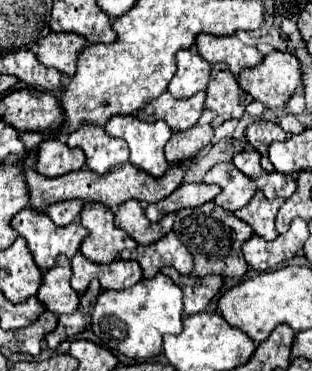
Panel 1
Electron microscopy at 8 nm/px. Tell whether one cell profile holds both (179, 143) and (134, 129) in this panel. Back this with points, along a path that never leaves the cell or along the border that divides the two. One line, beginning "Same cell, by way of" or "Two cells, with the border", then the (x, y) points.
Two cells, with the border (170, 166), (169, 162), (166, 160), (165, 157), (165, 147), (168, 143), (168, 140), (170, 140), (170, 138), (172, 137), (173, 133)

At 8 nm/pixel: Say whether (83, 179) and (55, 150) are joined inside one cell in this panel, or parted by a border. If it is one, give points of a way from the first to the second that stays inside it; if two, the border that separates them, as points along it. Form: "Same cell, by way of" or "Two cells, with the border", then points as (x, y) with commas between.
Two cells, with the border (33, 166), (36, 172), (48, 178), (57, 178), (58, 176), (85, 168)

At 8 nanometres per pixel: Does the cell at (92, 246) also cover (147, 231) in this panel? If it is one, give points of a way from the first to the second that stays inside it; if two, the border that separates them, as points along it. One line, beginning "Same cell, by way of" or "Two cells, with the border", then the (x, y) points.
Two cells, with the border (114, 212), (114, 224), (120, 230), (124, 230), (124, 232), (132, 236), (138, 245)

